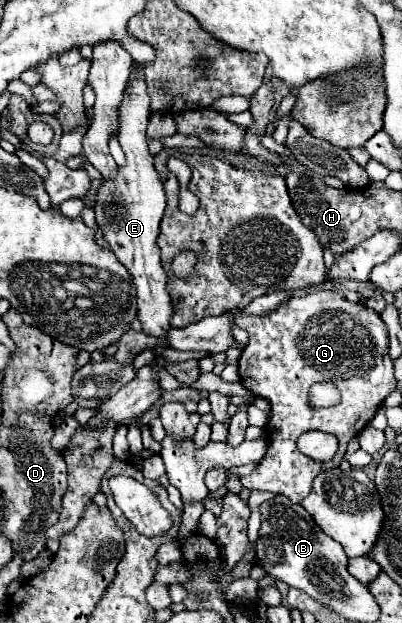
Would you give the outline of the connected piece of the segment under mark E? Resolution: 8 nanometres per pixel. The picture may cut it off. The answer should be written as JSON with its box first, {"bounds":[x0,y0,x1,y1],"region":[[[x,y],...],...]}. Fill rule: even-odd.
{"bounds":[95,71,173,337],"region":[[[135,71],[133,77],[133,95],[125,95],[119,107],[119,143],[125,153],[125,165],[117,167],[117,179],[101,181],[95,193],[95,223],[101,229],[103,239],[115,253],[115,257],[129,269],[137,287],[137,309],[143,331],[153,337],[165,335],[171,327],[173,303],[167,293],[167,275],[159,261],[159,223],[165,213],[165,191],[161,177],[155,171],[153,157],[147,147],[147,119],[149,111],[149,95],[145,95],[145,79],[141,79],[141,71]]]}

